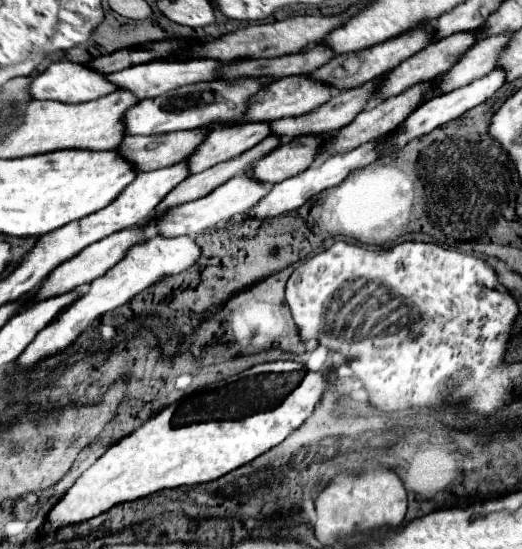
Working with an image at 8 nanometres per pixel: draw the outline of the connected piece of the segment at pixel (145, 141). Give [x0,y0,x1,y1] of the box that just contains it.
[115,129,207,171]

